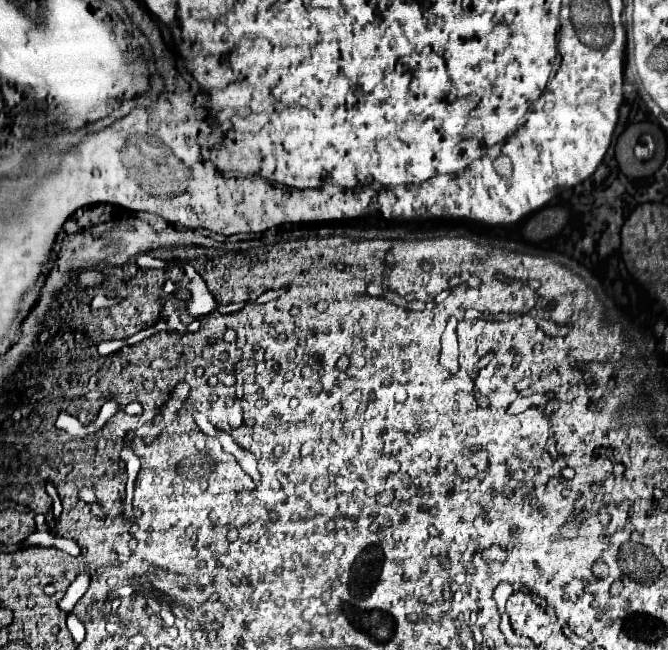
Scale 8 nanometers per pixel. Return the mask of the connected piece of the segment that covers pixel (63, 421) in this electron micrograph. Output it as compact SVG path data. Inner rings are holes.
M61 411L60 414L58 415L58 418L55 422L55 427L57 429L62 429L66 431L68 434L72 436L80 438L87 437L87 431L85 432L85 430L100 430L95 428L94 425L87 425L87 426L81 425L76 417L68 414L65 411ZM81 432L83 433L80 434Z

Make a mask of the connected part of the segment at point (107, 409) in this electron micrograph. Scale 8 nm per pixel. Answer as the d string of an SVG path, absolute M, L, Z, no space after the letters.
M109 399L106 403L101 407L98 413L98 422L102 421L103 424L113 415L115 411L119 408L119 404L114 399Z

